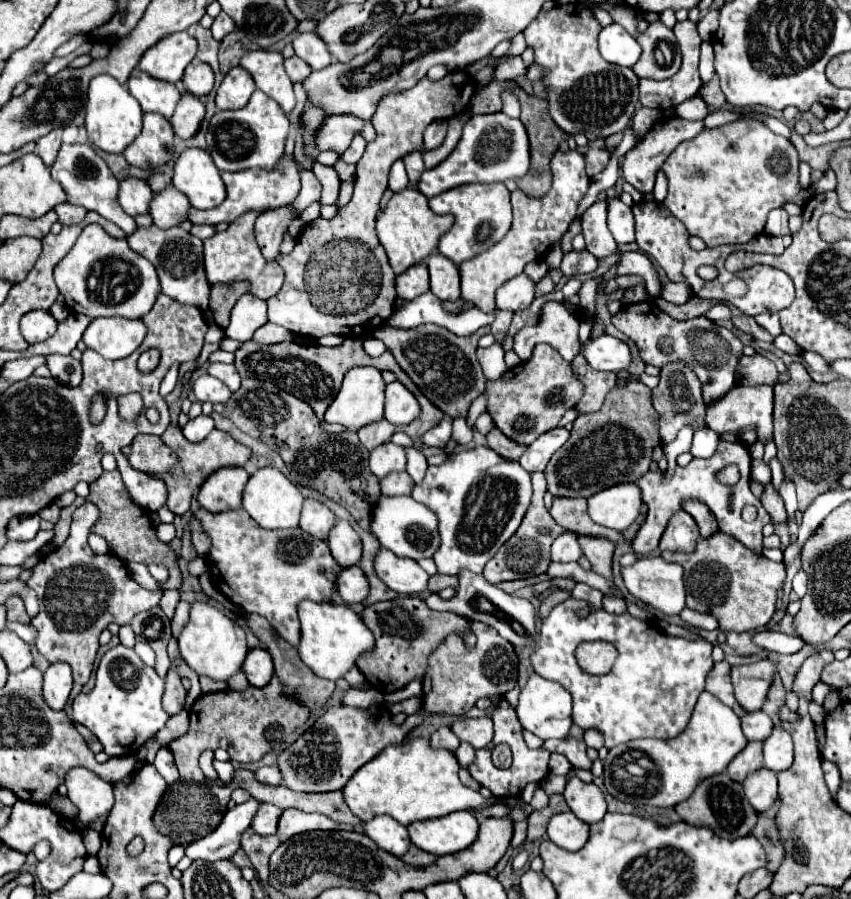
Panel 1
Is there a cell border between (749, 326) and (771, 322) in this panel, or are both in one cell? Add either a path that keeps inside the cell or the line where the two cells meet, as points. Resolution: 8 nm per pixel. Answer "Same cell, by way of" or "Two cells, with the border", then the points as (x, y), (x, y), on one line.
Two cells, with the border (755, 317), (756, 322), (763, 329), (766, 329), (771, 334), (771, 337), (774, 337), (775, 339)

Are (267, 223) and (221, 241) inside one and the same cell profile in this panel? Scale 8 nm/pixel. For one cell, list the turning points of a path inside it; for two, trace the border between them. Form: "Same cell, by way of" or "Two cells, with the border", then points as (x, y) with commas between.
Two cells, with the border (263, 210), (263, 214), (260, 214), (255, 221), (255, 239), (266, 260), (276, 261)

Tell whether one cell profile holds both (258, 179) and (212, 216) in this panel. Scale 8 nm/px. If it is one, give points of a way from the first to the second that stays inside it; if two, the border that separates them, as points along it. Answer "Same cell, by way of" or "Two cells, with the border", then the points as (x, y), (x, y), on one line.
Same cell, by way of (236, 204)

